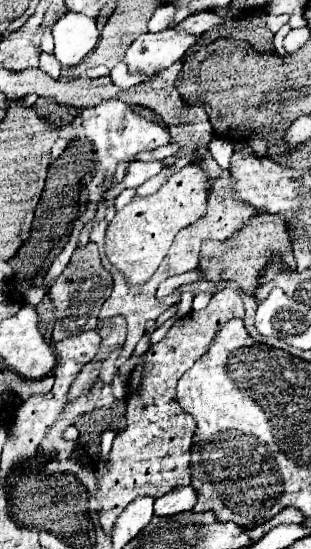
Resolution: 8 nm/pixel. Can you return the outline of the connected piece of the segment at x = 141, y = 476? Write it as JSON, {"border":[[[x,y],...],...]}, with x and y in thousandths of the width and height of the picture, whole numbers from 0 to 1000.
{"border":[[[714,525],[701,532],[688,532],[675,554],[643,565],[643,568],[611,568],[605,576],[579,579],[559,587],[559,594],[540,601],[540,608],[502,627],[489,630],[437,663],[412,703],[405,703],[405,721],[412,721],[412,736],[405,736],[405,783],[392,791],[379,791],[367,798],[354,831],[341,842],[322,842],[322,849],[334,849],[328,867],[315,871],[315,929],[322,929],[322,958],[354,969],[373,944],[386,940],[386,933],[412,922],[412,914],[424,914],[437,903],[527,903],[534,896],[547,896],[553,889],[572,885],[605,885],[611,882],[611,809],[617,809],[617,787],[630,780],[630,769],[611,754],[598,754],[572,732],[566,732],[566,696],[585,685],[585,678],[598,678],[669,634],[669,627],[682,623],[682,612],[701,605],[701,597],[740,583],[740,579],[785,579],[785,557],[778,557],[778,543],[765,539],[759,528],[746,525]]]}

